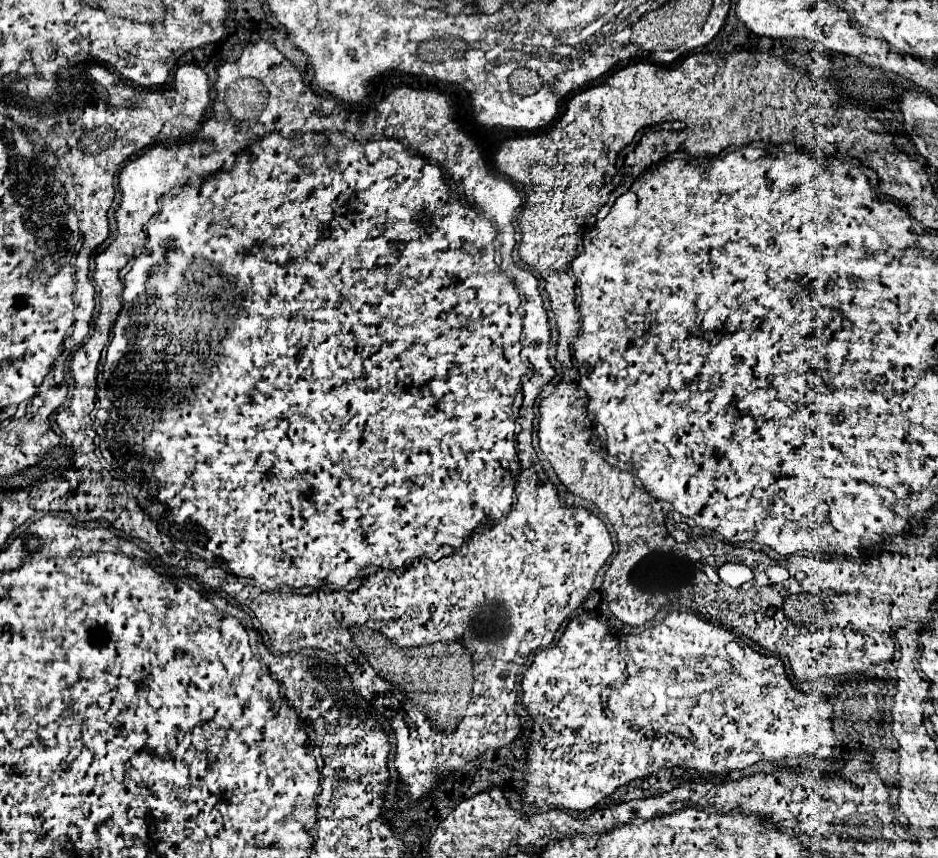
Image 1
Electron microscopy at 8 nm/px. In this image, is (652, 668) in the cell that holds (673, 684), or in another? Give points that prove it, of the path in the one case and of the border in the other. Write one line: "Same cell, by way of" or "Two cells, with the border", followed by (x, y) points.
Same cell, by way of (665, 670)

